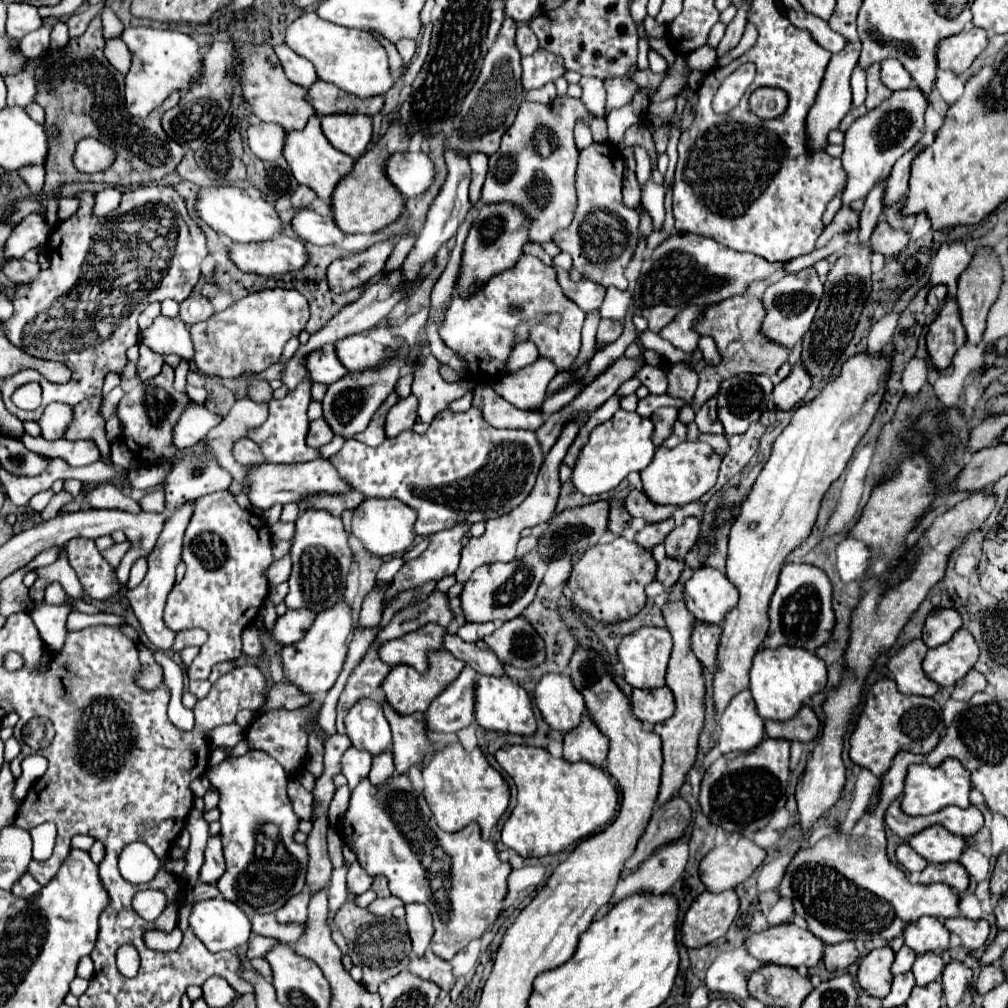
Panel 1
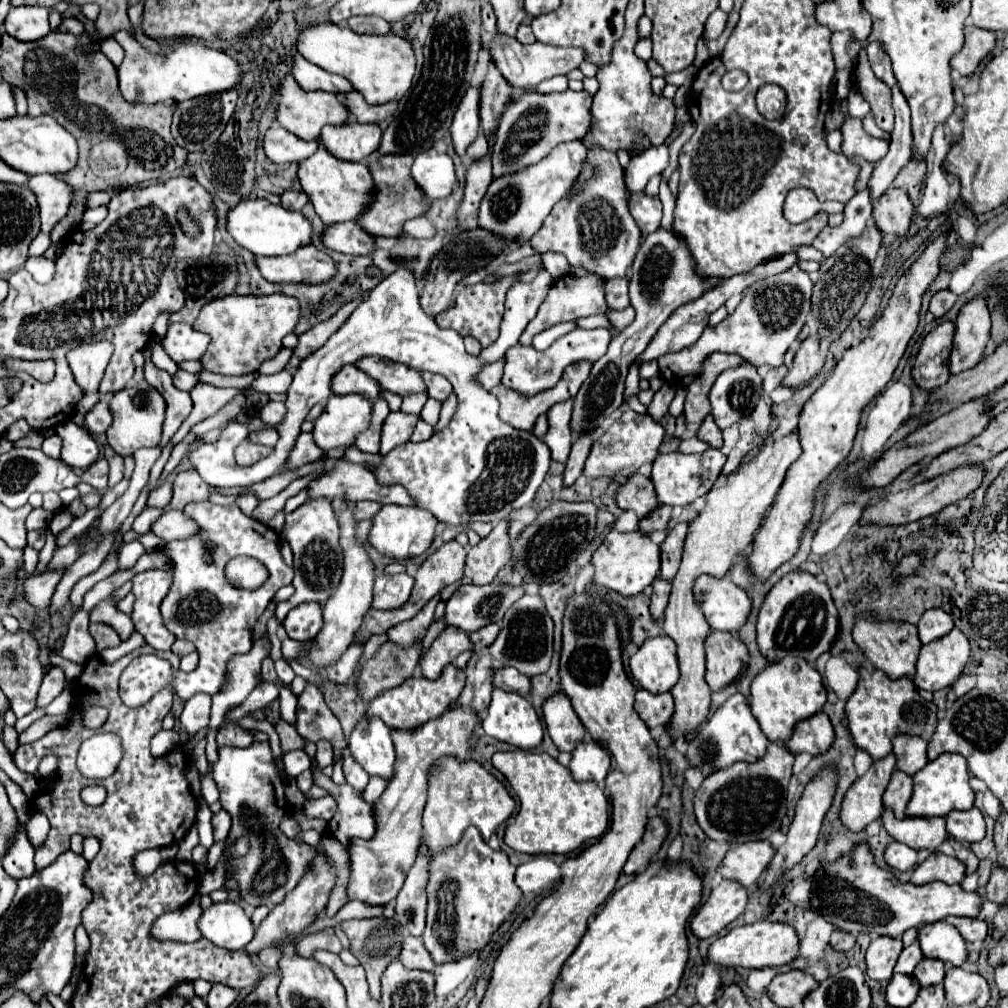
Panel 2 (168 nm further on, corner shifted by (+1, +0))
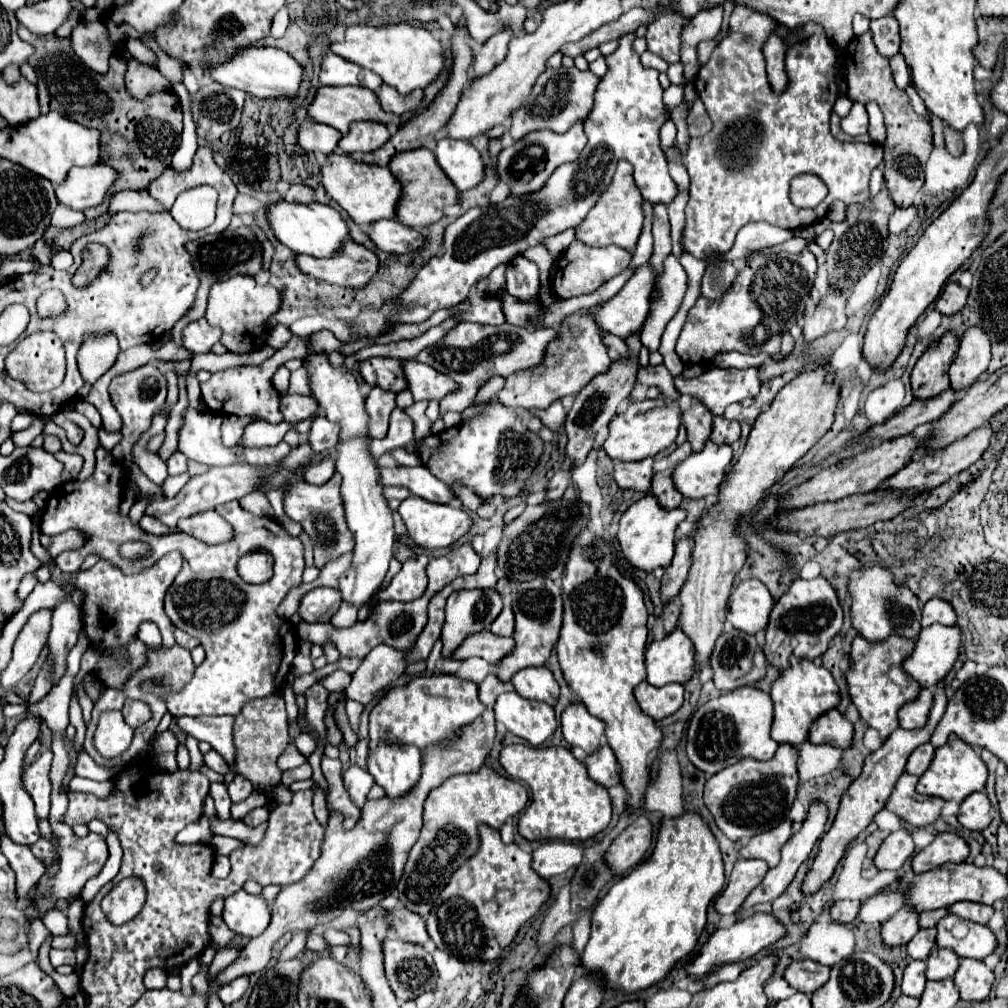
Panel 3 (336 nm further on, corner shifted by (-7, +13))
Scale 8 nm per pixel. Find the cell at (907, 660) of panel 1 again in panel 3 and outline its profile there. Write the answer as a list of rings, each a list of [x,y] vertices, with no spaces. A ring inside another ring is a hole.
[[[880,566],[862,568],[860,576],[850,580],[850,598],[852,598],[852,626],[864,636],[868,642],[884,642],[890,634],[898,634],[910,640],[918,640],[920,636],[920,620],[922,620],[922,606],[916,596],[902,586],[892,582],[892,574]]]

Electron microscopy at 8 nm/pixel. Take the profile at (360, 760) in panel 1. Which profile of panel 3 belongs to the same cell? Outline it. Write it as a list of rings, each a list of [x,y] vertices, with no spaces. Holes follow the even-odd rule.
[[[352,764],[346,772],[344,772],[344,784],[346,784],[346,790],[348,794],[352,796],[352,800],[360,806],[364,806],[366,802],[366,794],[368,790],[372,788],[374,780],[372,776],[368,776],[366,770],[362,770],[358,764]]]

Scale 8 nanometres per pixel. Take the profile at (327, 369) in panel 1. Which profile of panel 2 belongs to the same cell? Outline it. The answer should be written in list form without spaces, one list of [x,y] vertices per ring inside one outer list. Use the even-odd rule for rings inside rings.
[[[346,365],[342,371],[338,371],[332,379],[332,391],[336,395],[348,395],[348,393],[360,393],[362,397],[368,397],[370,401],[380,395],[380,385],[376,379],[368,377],[364,371],[360,371],[356,365]]]

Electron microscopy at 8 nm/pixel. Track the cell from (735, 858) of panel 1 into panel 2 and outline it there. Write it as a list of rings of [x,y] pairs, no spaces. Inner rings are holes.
[[[750,841],[736,845],[736,849],[730,849],[720,863],[718,871],[724,879],[734,879],[744,887],[750,887],[758,881],[762,871],[768,867],[768,863],[774,857],[774,847],[770,841]]]

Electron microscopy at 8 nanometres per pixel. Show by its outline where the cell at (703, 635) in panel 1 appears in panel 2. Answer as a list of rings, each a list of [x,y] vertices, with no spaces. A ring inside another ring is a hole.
[[[710,631],[706,639],[706,683],[712,691],[720,691],[734,683],[748,659],[746,645],[724,631]]]

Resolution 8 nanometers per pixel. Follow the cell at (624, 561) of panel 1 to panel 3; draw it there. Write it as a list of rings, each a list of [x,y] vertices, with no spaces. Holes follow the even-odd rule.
[[[644,496],[636,500],[620,518],[620,528],[618,528],[618,544],[622,550],[622,556],[630,562],[630,566],[644,570],[644,572],[654,572],[656,568],[666,568],[674,556],[674,532],[676,526],[686,518],[686,512],[680,508],[674,510],[662,510],[658,500],[654,496]]]

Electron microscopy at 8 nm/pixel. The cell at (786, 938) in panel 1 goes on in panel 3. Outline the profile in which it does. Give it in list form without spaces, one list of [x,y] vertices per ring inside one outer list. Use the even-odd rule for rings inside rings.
[[[756,912],[756,914],[752,914],[752,916],[744,918],[744,920],[734,922],[730,928],[718,928],[708,938],[708,942],[702,946],[700,954],[690,964],[686,964],[686,970],[692,976],[704,976],[716,964],[734,962],[734,960],[746,960],[746,958],[758,954],[760,950],[774,946],[784,936],[786,936],[786,928],[784,928],[784,924],[776,916],[770,916],[770,914],[764,914],[764,912]]]

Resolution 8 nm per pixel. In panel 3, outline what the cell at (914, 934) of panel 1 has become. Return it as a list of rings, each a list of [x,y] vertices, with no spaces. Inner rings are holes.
[[[956,914],[944,916],[936,924],[936,944],[940,948],[952,948],[960,958],[982,960],[996,948],[996,938],[988,926],[964,920]]]

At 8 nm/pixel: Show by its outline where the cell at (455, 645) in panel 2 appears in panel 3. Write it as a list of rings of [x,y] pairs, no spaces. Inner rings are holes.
[[[488,630],[468,634],[464,642],[452,652],[452,660],[466,660],[472,656],[484,658],[488,664],[496,664],[500,656],[506,656],[512,650],[512,638],[500,638]]]

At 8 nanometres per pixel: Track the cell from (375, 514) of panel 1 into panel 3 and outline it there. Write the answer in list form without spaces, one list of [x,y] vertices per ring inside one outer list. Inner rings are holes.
[[[408,496],[400,508],[398,508],[398,514],[402,516],[404,524],[406,524],[406,530],[408,530],[408,538],[416,544],[416,546],[422,546],[422,548],[446,548],[450,544],[454,544],[462,534],[468,532],[470,528],[470,516],[468,512],[460,510],[460,508],[454,508],[450,504],[434,504],[434,502],[428,502],[428,500],[422,500],[420,496]]]

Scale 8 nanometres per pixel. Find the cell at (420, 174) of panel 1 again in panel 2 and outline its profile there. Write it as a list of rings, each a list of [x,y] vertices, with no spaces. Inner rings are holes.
[[[438,140],[432,147],[416,155],[416,161],[412,165],[412,177],[426,193],[426,197],[446,199],[456,183],[454,163],[446,151],[447,141]]]

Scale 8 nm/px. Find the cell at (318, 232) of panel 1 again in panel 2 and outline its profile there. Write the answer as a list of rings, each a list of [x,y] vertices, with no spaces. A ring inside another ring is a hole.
[[[338,223],[326,227],[324,243],[328,249],[346,255],[368,255],[376,249],[376,237],[366,233],[358,223]]]

